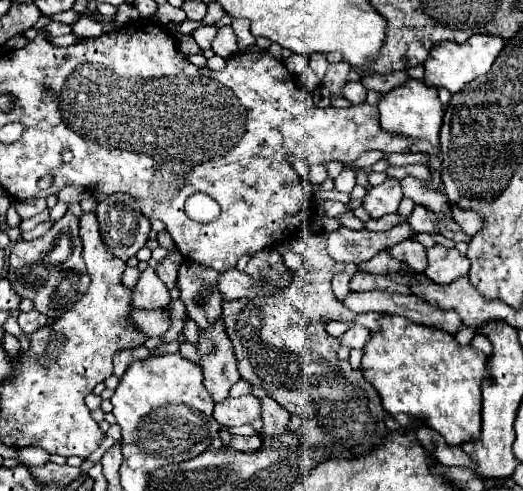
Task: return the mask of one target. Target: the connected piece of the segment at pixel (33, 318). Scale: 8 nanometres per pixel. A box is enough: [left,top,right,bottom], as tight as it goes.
[18,310,48,334]

